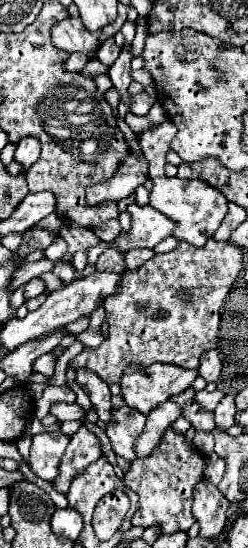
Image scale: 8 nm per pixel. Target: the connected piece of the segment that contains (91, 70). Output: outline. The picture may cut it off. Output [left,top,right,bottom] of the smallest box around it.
[82,58,108,78]

